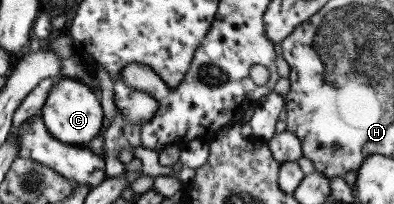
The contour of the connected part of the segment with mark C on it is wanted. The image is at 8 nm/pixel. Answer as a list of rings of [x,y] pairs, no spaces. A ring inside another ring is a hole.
[[[70,77],[58,78],[41,108],[41,117],[48,132],[64,144],[86,147],[93,138],[98,136],[103,127],[101,99],[98,99],[97,95],[81,80]]]

